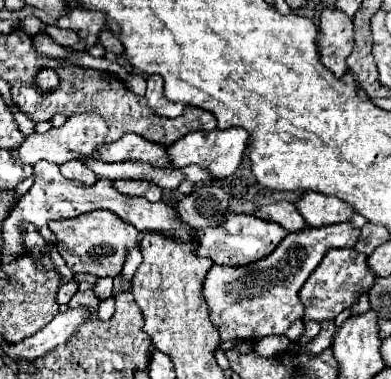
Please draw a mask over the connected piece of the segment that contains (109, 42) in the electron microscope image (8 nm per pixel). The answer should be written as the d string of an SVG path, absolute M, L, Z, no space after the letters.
M102 29L100 31L100 37L98 37L98 43L106 49L106 51L112 51L114 55L122 55L122 43L108 31L108 29Z

